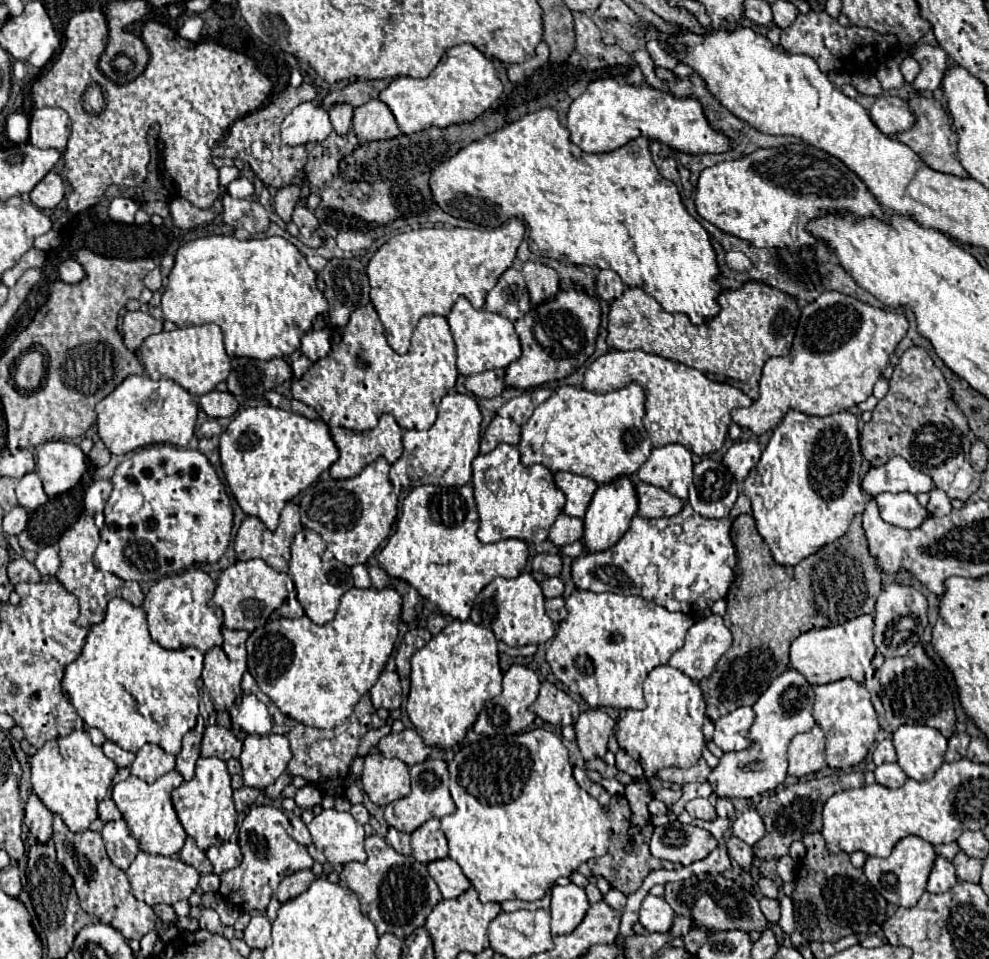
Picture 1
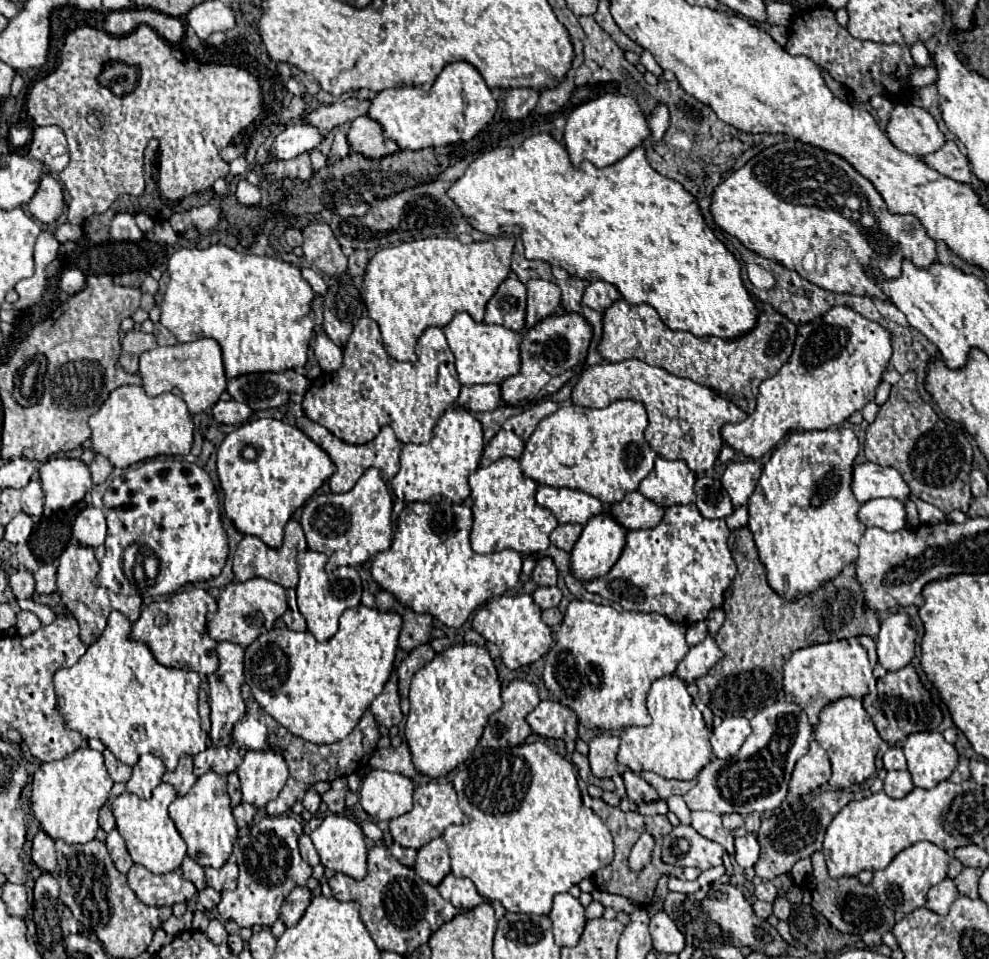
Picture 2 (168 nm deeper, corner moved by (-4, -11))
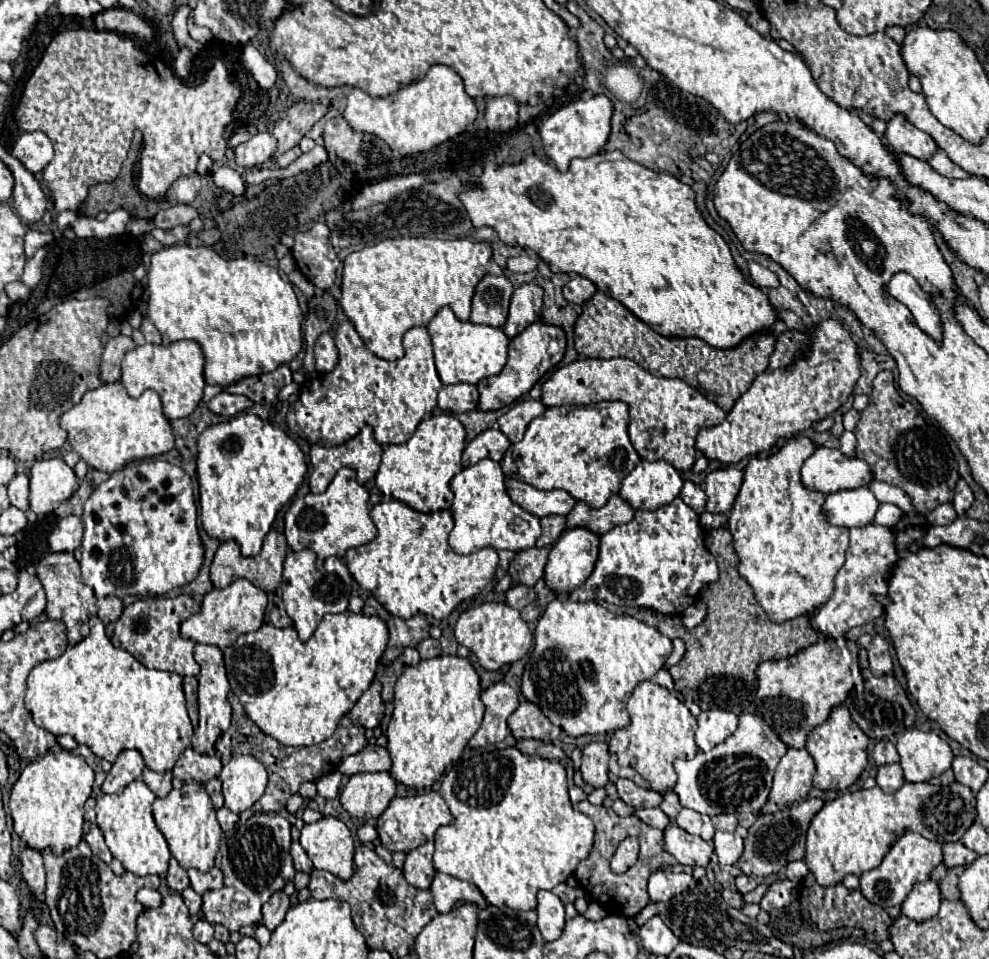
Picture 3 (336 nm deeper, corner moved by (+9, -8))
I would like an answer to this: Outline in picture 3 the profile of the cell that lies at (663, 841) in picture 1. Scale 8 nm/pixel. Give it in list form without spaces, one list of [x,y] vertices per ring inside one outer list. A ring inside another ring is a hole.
[[[675,822],[669,824],[663,832],[663,850],[669,852],[683,866],[707,866],[713,854],[709,842],[699,836],[691,836],[681,830]]]

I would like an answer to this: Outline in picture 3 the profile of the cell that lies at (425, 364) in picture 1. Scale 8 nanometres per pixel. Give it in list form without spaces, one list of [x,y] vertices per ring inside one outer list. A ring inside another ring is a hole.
[[[343,320],[337,326],[333,340],[339,350],[339,362],[335,370],[325,374],[315,374],[303,382],[299,398],[289,406],[289,418],[287,418],[289,430],[315,444],[323,442],[323,446],[339,446],[349,438],[353,438],[363,428],[363,424],[369,424],[375,430],[375,440],[383,446],[407,442],[415,434],[419,422],[437,408],[437,394],[443,388],[443,382],[435,370],[433,346],[431,346],[431,336],[427,328],[415,326],[405,332],[403,336],[405,356],[395,362],[377,358],[373,352],[369,352],[349,320]]]

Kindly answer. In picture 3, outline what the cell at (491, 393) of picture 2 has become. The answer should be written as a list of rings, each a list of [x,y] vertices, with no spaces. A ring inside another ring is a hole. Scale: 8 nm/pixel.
[[[451,384],[443,386],[439,392],[439,408],[453,414],[463,414],[469,410],[475,410],[479,404],[479,390],[475,384]]]

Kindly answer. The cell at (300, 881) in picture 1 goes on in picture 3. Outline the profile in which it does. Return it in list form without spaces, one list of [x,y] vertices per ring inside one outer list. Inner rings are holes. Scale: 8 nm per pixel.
[[[279,890],[275,892],[269,902],[263,906],[263,924],[269,928],[269,930],[275,930],[283,920],[285,920],[285,914],[289,910],[291,902],[289,902],[289,896]]]

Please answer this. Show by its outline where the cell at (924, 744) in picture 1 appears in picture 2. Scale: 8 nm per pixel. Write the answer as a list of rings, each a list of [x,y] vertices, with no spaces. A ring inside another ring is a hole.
[[[938,731],[912,733],[904,743],[904,755],[914,785],[922,789],[932,789],[948,779],[958,765],[954,745],[950,745]]]

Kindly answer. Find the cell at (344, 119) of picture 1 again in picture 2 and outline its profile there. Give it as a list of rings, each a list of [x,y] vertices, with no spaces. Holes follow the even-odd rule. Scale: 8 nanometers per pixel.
[[[338,129],[336,131],[336,137],[334,137],[334,143],[332,143],[330,157],[332,159],[342,159],[348,153],[350,153],[350,147],[348,147],[348,141],[346,141],[346,131],[344,129]]]

